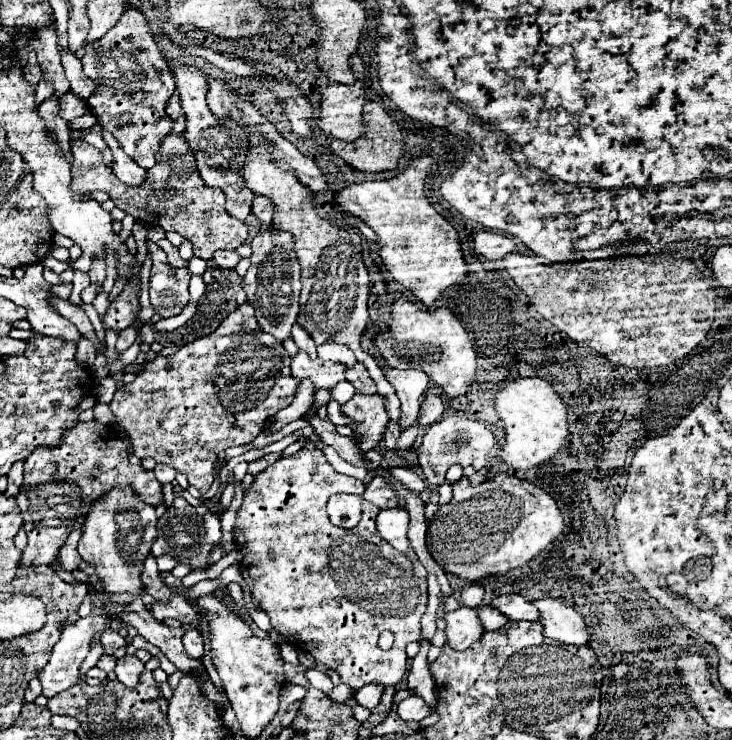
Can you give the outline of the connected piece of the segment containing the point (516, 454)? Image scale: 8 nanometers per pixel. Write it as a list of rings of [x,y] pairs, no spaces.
[[[525,377],[507,383],[495,393],[493,401],[497,415],[505,425],[505,445],[501,449],[501,459],[511,467],[533,467],[545,459],[551,459],[569,437],[567,407],[545,379]]]

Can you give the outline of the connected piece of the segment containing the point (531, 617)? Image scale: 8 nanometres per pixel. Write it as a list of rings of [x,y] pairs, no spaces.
[[[509,593],[509,595],[499,595],[489,603],[493,609],[501,611],[507,619],[511,621],[535,621],[539,619],[537,609],[529,603],[527,597],[517,595],[517,593]]]

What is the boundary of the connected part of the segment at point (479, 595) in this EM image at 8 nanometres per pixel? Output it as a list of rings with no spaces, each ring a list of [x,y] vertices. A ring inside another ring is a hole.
[[[473,583],[473,585],[465,585],[461,589],[461,601],[467,605],[467,607],[479,607],[483,603],[483,597],[485,597],[485,589],[481,583]]]

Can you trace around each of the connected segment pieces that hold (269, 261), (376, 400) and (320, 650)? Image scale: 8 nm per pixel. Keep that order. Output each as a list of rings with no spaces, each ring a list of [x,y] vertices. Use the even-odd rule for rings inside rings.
[[[269,227],[259,233],[251,243],[251,267],[243,279],[243,289],[247,293],[247,301],[255,307],[255,317],[261,331],[275,337],[275,341],[283,343],[291,337],[291,327],[297,321],[299,313],[299,289],[301,289],[301,265],[293,253],[293,237],[289,233],[271,231]]]
[[[355,395],[351,401],[341,405],[341,413],[349,417],[357,427],[353,427],[353,443],[365,455],[375,449],[387,423],[389,415],[381,395]]]
[[[297,451],[291,457],[281,457],[253,477],[251,487],[243,495],[243,503],[237,509],[233,529],[235,547],[245,555],[241,563],[243,579],[253,597],[259,599],[261,609],[269,615],[271,627],[299,651],[311,653],[317,663],[335,669],[341,683],[349,685],[353,691],[359,691],[369,683],[383,687],[401,683],[407,671],[405,647],[419,639],[419,621],[427,607],[427,583],[415,577],[409,557],[397,553],[377,535],[375,517],[379,509],[375,505],[363,503],[363,517],[353,529],[343,529],[329,521],[326,505],[332,495],[363,495],[363,491],[363,483],[355,477],[337,473],[323,451]],[[383,631],[395,635],[395,645],[389,651],[377,647],[377,639]]]

